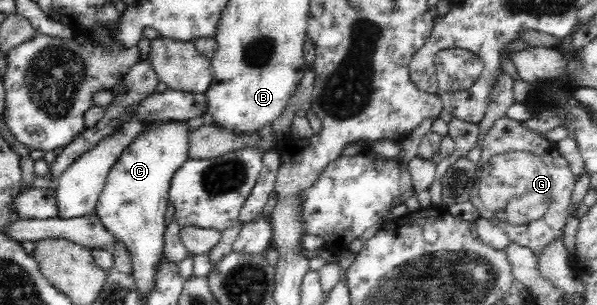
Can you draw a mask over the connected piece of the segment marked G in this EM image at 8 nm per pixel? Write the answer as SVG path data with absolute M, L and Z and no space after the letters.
M502 117L487 131L476 169L482 169L479 197L475 191L471 201L479 207L480 217L507 233L511 242L527 247L537 257L552 242L564 237L576 181L555 142L549 142L517 120Z

